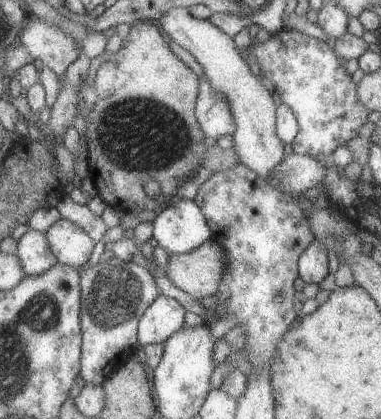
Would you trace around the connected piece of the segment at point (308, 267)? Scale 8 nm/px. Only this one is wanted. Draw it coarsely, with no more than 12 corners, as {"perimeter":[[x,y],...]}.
{"perimeter":[[313,240],[298,257],[298,277],[316,283],[327,273],[328,249]]}

